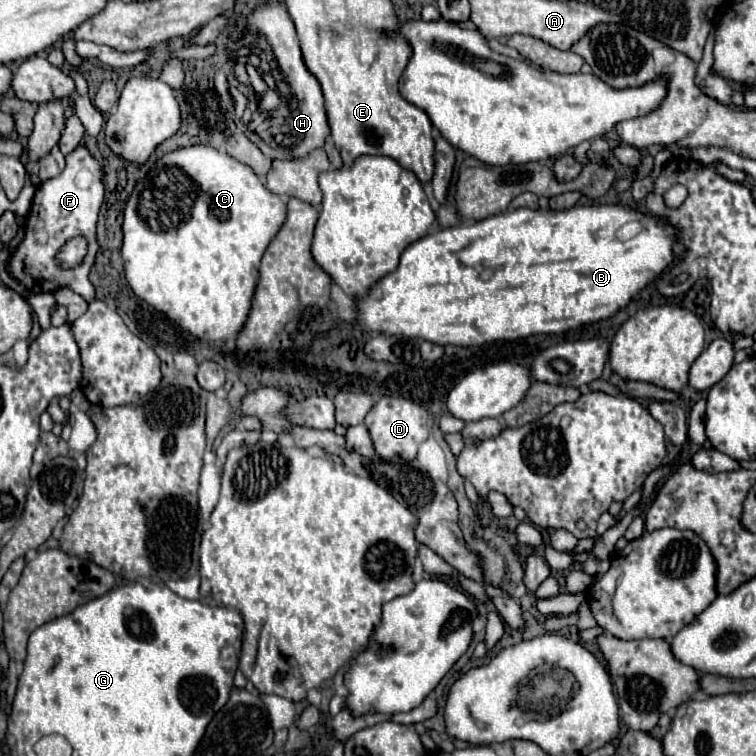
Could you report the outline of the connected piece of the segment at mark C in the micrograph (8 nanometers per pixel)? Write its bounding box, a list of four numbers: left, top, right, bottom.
[123,146,287,340]

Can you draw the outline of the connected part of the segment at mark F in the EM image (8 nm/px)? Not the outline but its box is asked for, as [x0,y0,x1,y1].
[9,146,105,302]

